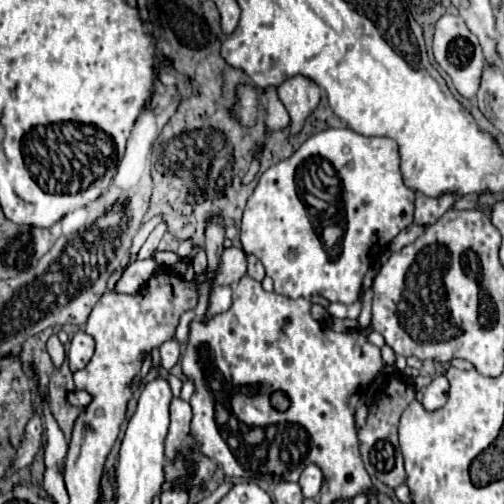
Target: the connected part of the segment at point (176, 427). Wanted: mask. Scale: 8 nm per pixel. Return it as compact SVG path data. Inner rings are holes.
M174 398L170 402L170 430L166 436L166 456L174 460L176 450L182 446L184 438L190 432L190 404L182 398Z

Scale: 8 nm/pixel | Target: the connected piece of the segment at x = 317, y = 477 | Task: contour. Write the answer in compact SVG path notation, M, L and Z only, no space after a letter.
M316 464L306 466L298 484L302 488L304 498L316 498L320 494L320 488L322 488L322 472L320 472L320 468Z

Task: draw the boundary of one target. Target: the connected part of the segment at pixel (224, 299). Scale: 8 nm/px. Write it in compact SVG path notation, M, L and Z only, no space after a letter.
M214 286L210 292L210 304L208 304L208 316L226 312L232 304L232 288L230 286Z

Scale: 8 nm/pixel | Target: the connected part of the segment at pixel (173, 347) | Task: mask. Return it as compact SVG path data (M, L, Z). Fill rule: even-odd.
M174 338L164 342L160 346L160 358L162 358L162 368L170 370L178 362L178 358L180 358L180 344Z

